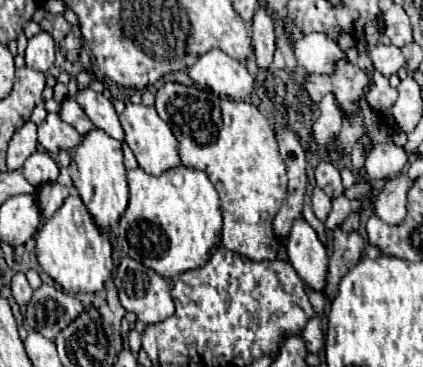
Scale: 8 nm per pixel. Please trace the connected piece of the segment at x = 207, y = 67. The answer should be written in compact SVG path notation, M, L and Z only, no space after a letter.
M216 48L206 52L188 70L188 74L196 84L208 86L214 94L228 96L234 100L250 96L254 86L254 78L248 74L246 66Z

